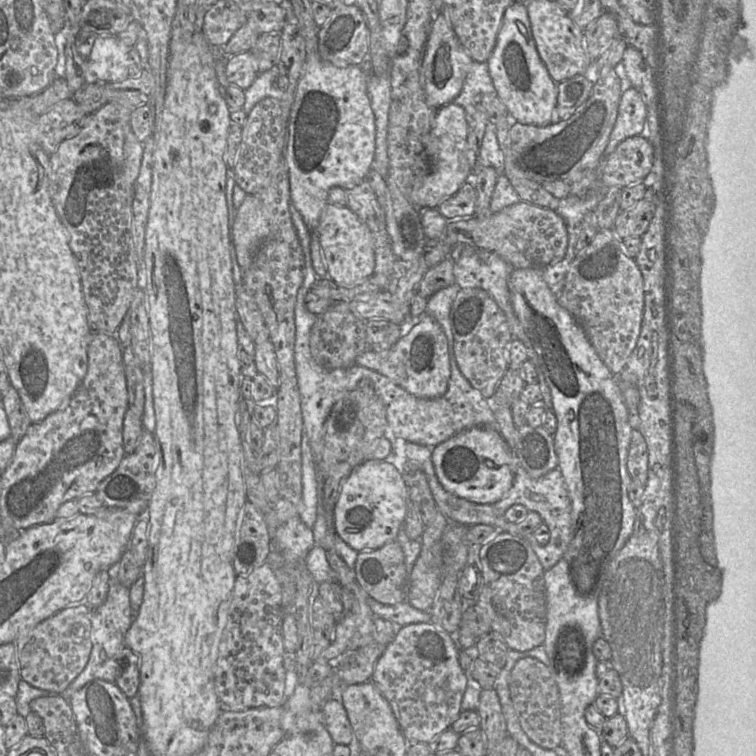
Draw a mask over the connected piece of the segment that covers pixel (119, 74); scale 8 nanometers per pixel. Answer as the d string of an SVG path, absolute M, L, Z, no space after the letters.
M117 36L96 38L87 65L87 83L120 83L129 78L130 47Z

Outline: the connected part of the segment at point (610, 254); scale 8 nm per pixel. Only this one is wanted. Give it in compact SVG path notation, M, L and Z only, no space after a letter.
M613 228L598 229L591 243L576 252L558 292L558 302L583 328L596 354L609 371L613 375L620 374L640 334L644 311L644 281L635 258L626 253L622 239Z

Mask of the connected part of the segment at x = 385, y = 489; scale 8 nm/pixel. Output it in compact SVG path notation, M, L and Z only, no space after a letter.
M368 460L354 467L343 484L334 508L334 528L353 549L376 550L397 540L407 507L407 486L396 466L384 460Z

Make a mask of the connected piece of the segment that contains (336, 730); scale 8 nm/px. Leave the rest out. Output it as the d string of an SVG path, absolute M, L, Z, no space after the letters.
M329 699L322 707L326 728L336 744L356 745L357 739L341 701Z

